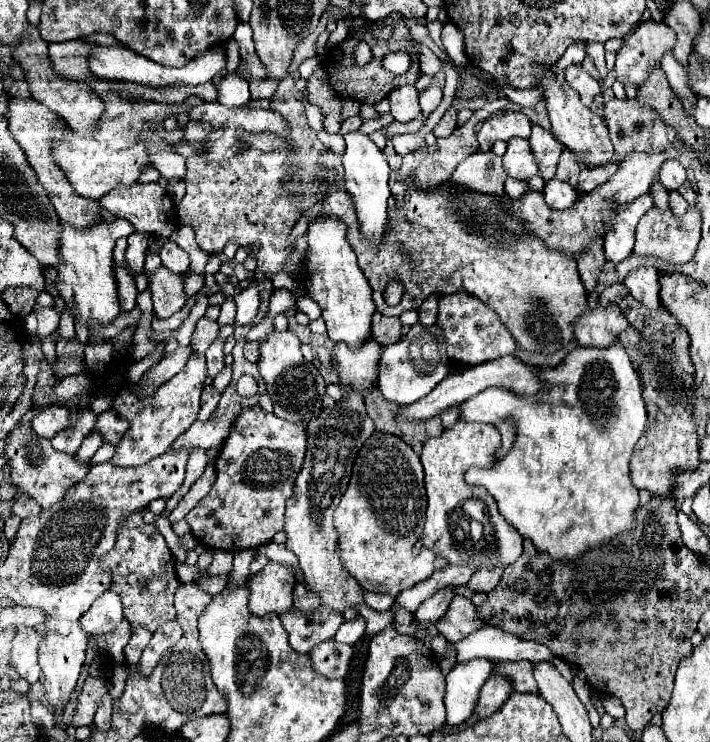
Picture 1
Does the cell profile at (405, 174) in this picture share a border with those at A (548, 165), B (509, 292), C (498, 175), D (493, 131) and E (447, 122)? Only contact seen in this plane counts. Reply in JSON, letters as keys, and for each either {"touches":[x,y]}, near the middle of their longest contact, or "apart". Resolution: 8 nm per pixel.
{"A":"apart","B":{"touches":[422,189]},"C":{"touches":[459,162]},"D":{"touches":[492,114]},"E":{"touches":[449,135]}}

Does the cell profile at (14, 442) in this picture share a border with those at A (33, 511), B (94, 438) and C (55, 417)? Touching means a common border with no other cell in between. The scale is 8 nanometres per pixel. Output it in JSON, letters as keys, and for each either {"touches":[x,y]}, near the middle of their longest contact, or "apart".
{"A":{"touches":[34,500]},"B":{"touches":[82,461]},"C":{"touches":[38,434]}}

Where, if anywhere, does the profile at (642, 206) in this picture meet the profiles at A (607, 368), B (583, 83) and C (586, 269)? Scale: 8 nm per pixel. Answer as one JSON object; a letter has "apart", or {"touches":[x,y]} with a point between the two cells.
{"A":"apart","B":"apart","C":{"touches":[603,249]}}

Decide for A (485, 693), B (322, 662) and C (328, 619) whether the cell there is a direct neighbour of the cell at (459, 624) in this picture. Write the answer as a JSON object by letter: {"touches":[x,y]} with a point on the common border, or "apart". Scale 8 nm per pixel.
{"A":"apart","B":"apart","C":"apart"}

